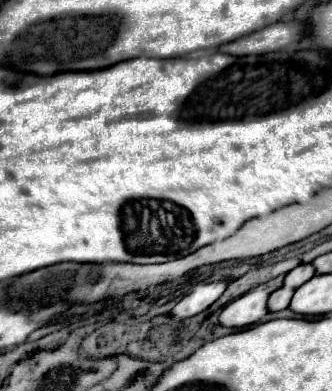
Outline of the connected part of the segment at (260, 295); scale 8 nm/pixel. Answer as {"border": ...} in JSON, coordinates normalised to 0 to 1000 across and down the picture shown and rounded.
{"border":[[[759,737],[669,793],[663,829],[687,839],[741,839],[783,824],[807,803],[807,757],[813,747],[801,747],[801,737]]]}

